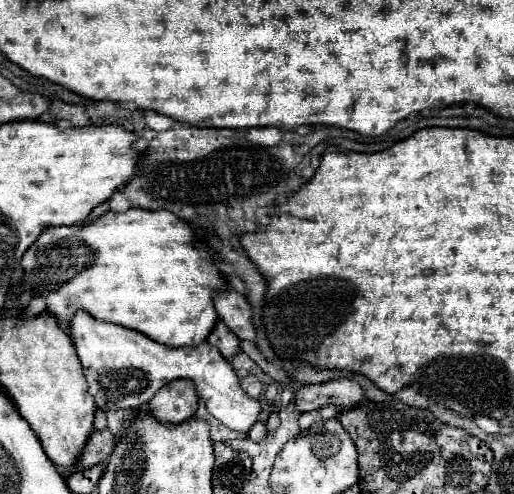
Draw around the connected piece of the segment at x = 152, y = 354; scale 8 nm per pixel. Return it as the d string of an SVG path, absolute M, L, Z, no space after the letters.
M77 309L69 333L89 383L89 393L103 411L139 409L153 399L161 385L175 379L191 379L199 397L207 403L209 413L237 433L249 433L261 413L259 399L249 397L241 389L233 367L221 357L217 347L211 347L207 341L195 347L167 347L135 329L93 319L85 309Z

